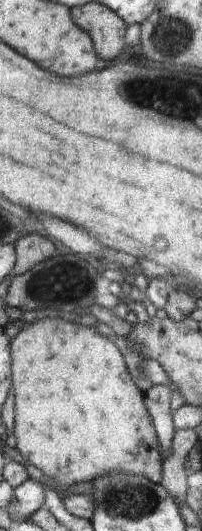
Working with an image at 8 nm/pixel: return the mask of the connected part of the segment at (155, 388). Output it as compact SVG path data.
M163 384L152 385L150 389L144 392L145 405L151 416L163 458L167 457L167 450L172 446L172 439L176 432L173 425L170 399L170 389Z

